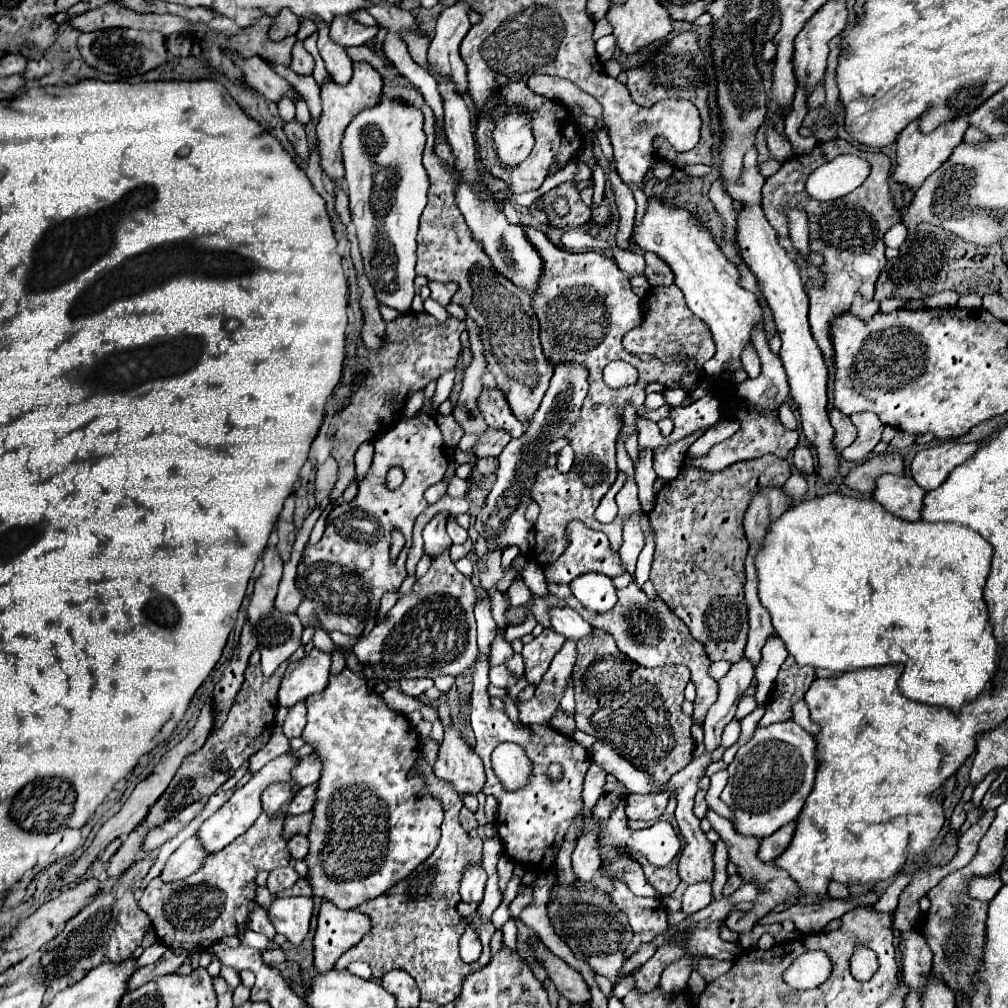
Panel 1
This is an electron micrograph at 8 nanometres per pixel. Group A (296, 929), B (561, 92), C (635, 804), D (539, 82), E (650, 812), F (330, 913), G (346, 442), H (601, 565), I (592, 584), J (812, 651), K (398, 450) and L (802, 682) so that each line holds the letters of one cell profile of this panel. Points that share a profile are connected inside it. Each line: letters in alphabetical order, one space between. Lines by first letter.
A
B D
C E
F
G
H
I
J
K
L

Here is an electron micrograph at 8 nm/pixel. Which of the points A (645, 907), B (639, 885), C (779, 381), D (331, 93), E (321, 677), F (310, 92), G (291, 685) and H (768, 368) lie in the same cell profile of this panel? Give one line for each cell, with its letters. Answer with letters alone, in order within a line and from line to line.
A
B
C H
D
E G
F

